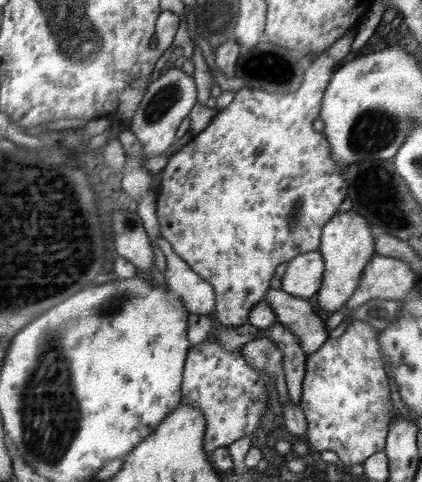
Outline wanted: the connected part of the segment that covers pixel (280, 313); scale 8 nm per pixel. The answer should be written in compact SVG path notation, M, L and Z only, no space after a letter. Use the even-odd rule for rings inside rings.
M269 288L265 292L266 303L269 303L277 322L298 340L305 357L317 351L327 339L329 330L319 310L308 300L293 297L285 291Z

